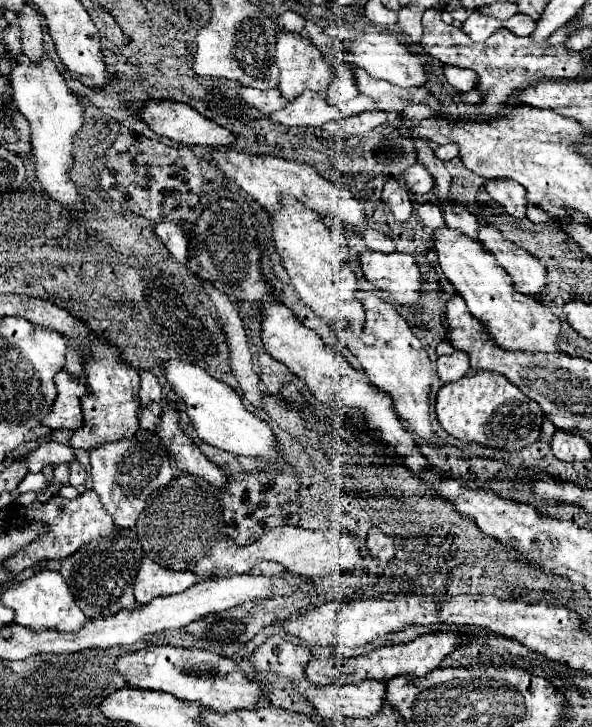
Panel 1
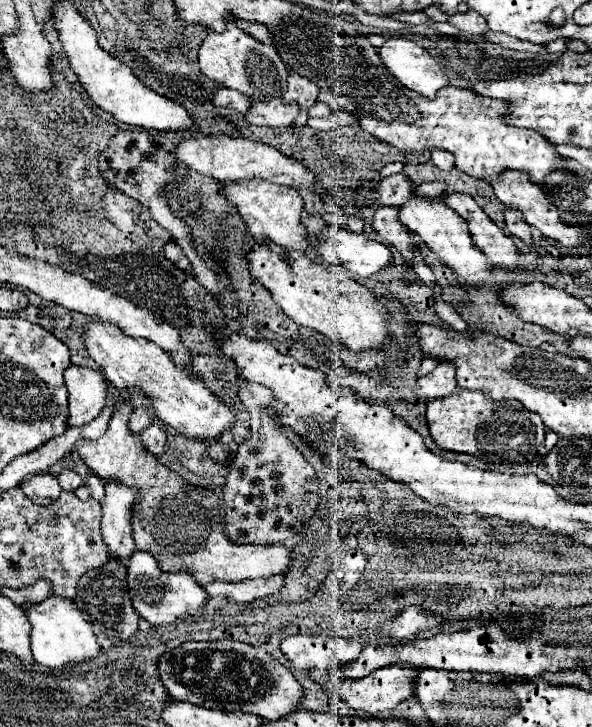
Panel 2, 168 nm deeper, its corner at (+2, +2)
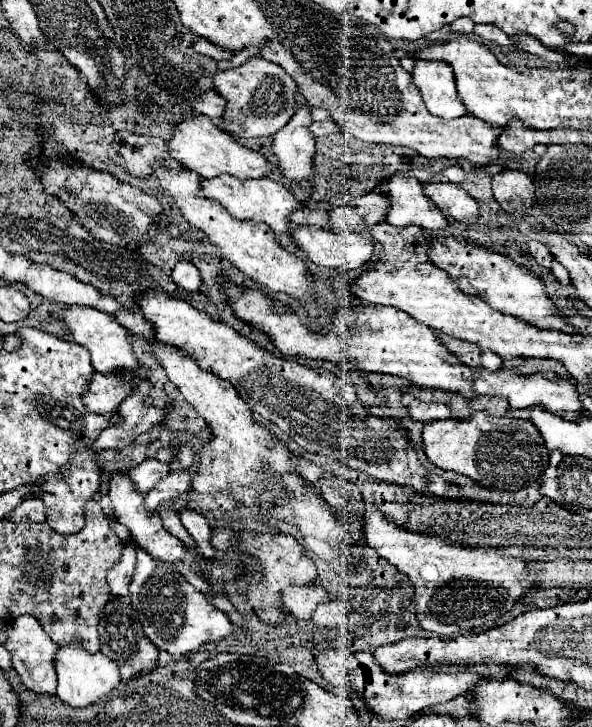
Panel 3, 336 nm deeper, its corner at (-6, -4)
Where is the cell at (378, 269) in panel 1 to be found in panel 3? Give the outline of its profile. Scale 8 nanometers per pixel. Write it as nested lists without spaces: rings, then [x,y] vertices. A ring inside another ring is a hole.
[[[298,226],[292,242],[308,254],[308,260],[326,268],[360,268],[372,258],[374,246],[354,232],[330,232],[320,226]],[[312,236],[312,240],[310,240]]]

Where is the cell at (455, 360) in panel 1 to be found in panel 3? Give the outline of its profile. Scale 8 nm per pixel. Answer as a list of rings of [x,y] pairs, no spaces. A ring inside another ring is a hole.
[[[412,400],[412,404],[408,406],[408,418],[414,422],[434,422],[434,420],[450,420],[452,412],[448,410],[448,406],[436,406],[436,402],[420,402],[420,400]]]

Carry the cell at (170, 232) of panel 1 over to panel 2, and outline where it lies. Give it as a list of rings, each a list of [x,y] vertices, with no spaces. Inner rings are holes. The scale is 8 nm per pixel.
[[[174,240],[166,242],[164,252],[166,252],[166,258],[168,258],[170,262],[176,264],[176,268],[180,268],[180,270],[184,270],[184,272],[190,272],[190,260],[184,256],[182,248],[180,248]]]

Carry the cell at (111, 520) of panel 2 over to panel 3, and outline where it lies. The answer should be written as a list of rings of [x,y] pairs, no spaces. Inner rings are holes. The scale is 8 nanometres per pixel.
[[[124,546],[120,560],[116,562],[116,566],[106,576],[112,598],[128,596],[128,584],[130,584],[130,578],[134,574],[134,562],[136,562],[134,546]]]

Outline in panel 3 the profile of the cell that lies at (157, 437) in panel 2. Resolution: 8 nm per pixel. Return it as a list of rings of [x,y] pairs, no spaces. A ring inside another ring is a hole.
[[[142,462],[138,468],[130,470],[130,478],[140,494],[150,492],[160,478],[168,474],[170,466],[164,462]]]

